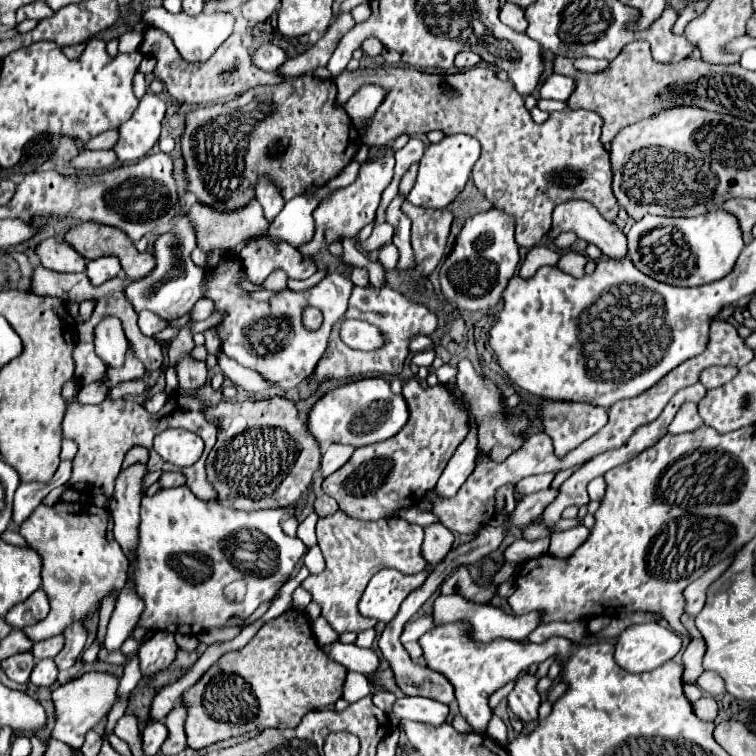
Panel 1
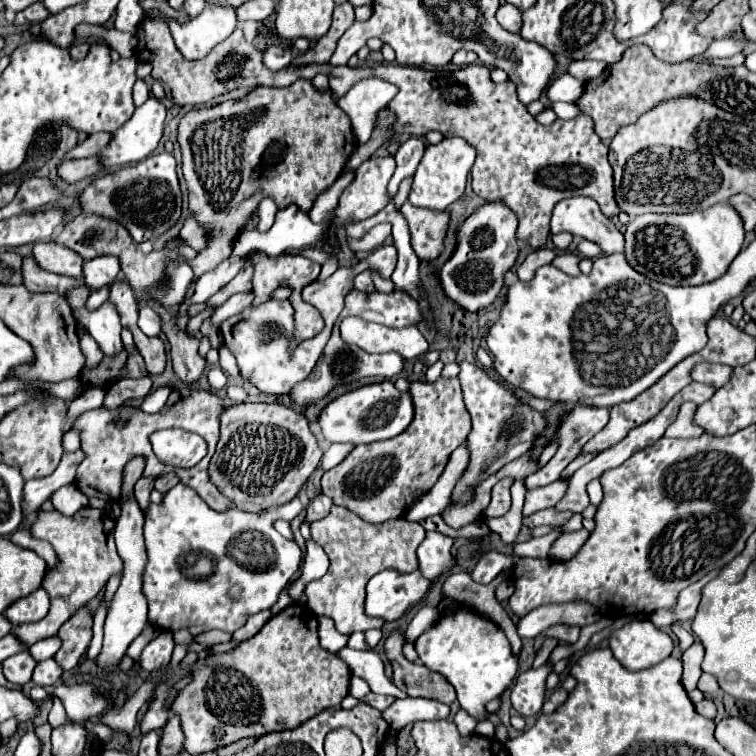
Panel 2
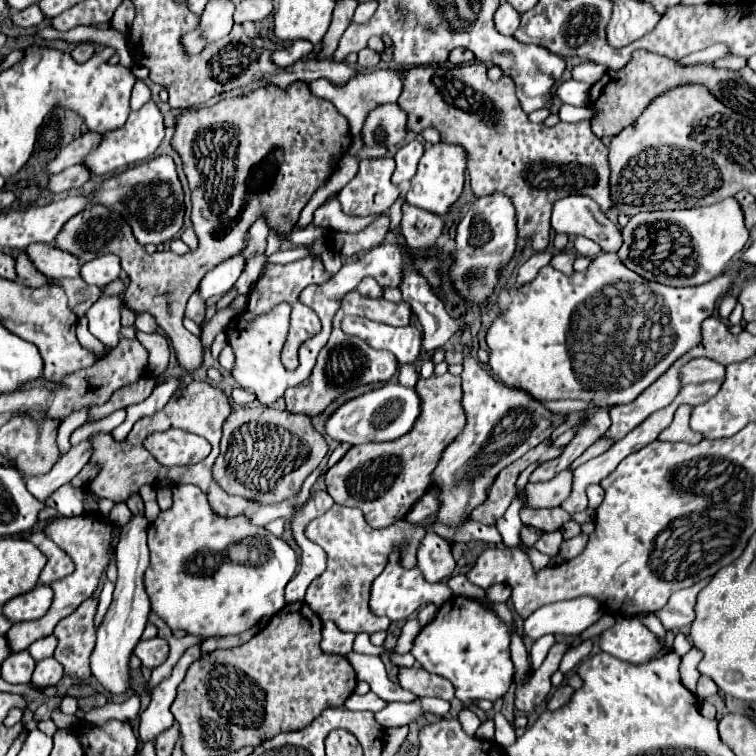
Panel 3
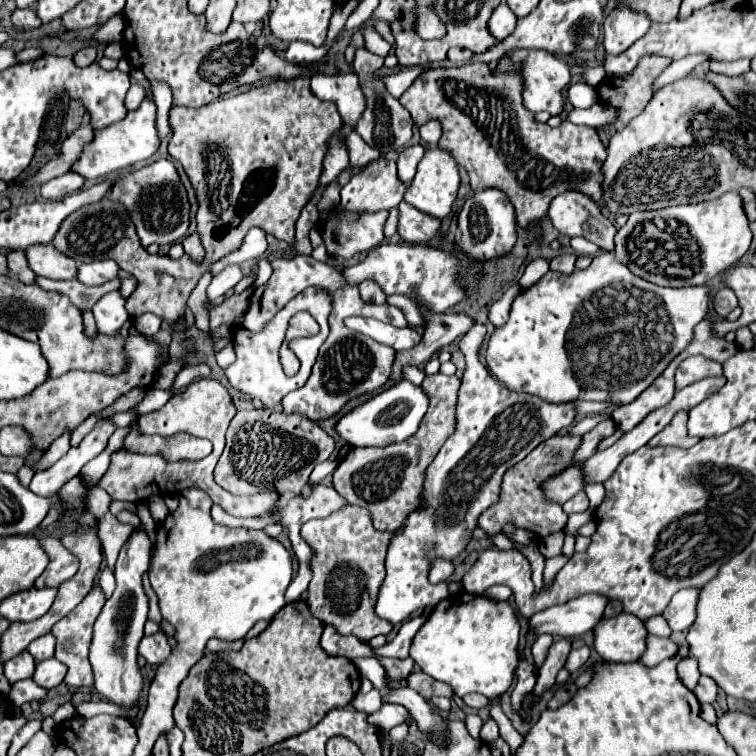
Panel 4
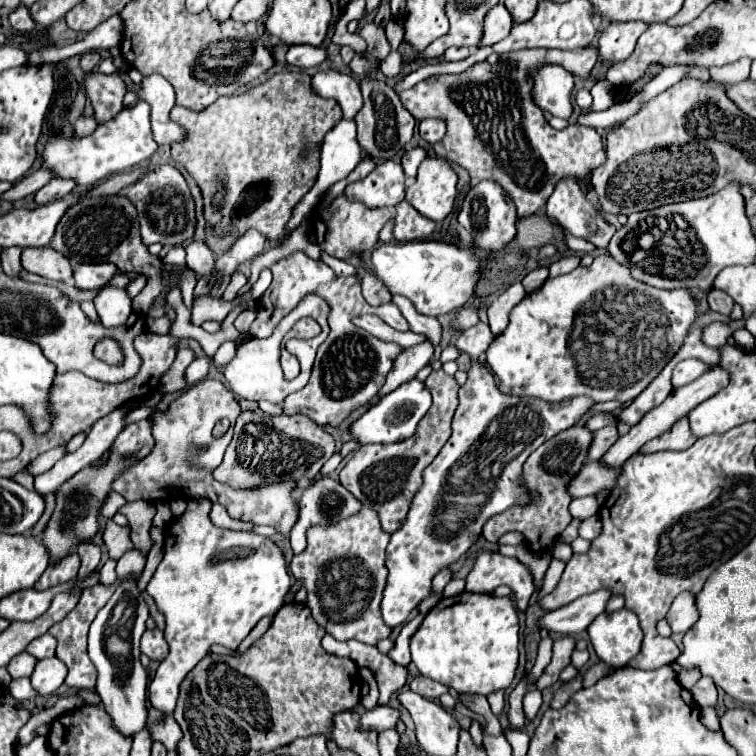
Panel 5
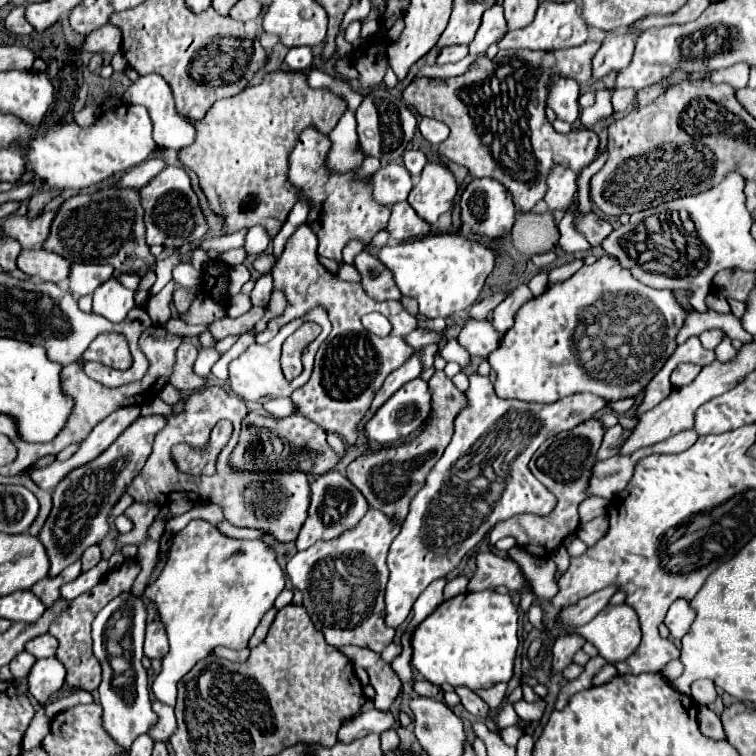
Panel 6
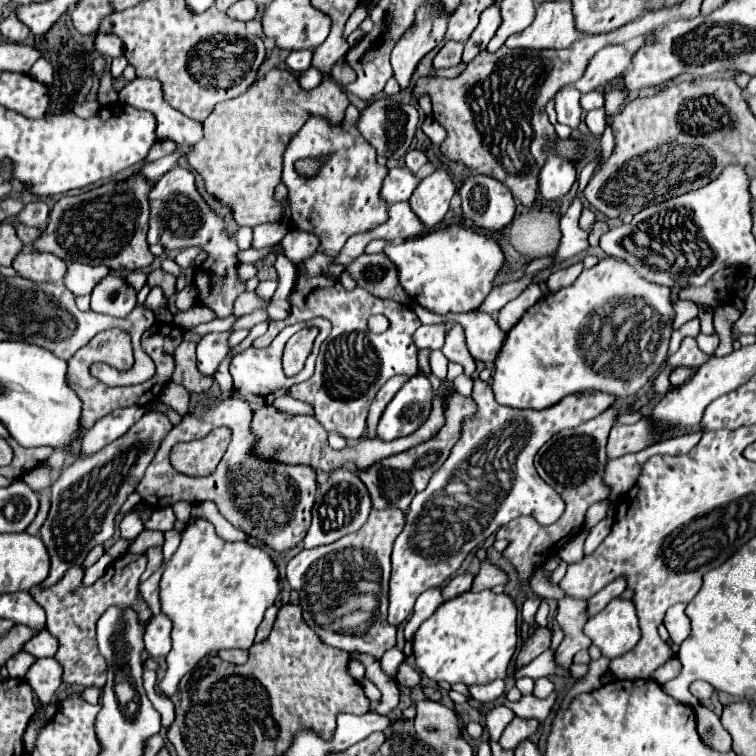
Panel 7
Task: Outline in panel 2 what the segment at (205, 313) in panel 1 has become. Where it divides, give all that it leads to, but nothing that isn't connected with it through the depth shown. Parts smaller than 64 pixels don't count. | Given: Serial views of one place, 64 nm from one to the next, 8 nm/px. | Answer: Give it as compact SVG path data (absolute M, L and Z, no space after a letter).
M247 261L244 266L233 280L206 302L208 307L220 306L236 293L252 291L253 265Z

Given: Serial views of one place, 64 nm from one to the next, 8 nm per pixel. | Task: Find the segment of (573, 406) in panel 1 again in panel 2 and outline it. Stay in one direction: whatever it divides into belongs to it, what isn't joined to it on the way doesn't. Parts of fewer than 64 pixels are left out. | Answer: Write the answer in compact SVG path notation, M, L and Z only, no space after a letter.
M576 406L564 418L560 430L556 432L556 440L560 442L556 456L526 478L526 488L538 488L558 480L562 470L582 452L584 444L594 434L598 434L606 424L608 424L608 408Z

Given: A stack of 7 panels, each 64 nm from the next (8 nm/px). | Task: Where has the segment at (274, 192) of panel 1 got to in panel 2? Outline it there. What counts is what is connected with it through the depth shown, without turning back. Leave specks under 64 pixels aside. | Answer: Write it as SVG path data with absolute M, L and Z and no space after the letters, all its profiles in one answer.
M264 198L258 208L258 230L266 232L274 224L274 216L276 216L276 204L270 198Z

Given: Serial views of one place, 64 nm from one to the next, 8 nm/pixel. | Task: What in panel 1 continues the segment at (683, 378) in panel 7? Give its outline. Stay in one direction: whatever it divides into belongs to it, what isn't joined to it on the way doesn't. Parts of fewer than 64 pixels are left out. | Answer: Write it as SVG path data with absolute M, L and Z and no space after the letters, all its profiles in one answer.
M720 366L720 368L706 368L704 372L700 372L700 382L710 390L710 388L718 388L726 382L730 382L736 376L738 368L732 366Z

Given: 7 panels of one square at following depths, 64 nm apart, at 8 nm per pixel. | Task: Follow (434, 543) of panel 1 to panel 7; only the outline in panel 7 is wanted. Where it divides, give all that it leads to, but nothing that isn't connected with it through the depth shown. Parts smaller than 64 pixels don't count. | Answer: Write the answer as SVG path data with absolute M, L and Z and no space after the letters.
M430 588L426 590L418 600L416 600L416 606L414 606L414 616L406 622L404 626L404 636L406 640L412 640L414 632L420 628L420 624L430 618L434 614L434 610L444 602L442 594L440 594L440 588Z

